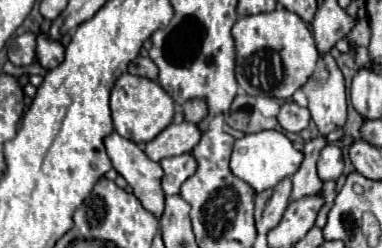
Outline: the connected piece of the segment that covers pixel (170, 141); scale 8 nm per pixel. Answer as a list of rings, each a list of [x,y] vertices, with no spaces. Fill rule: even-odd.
[[[186,121],[180,125],[172,123],[158,137],[154,137],[152,141],[144,145],[144,153],[152,161],[176,157],[176,155],[192,151],[192,147],[200,141],[200,137],[202,133],[194,123],[186,123]]]

